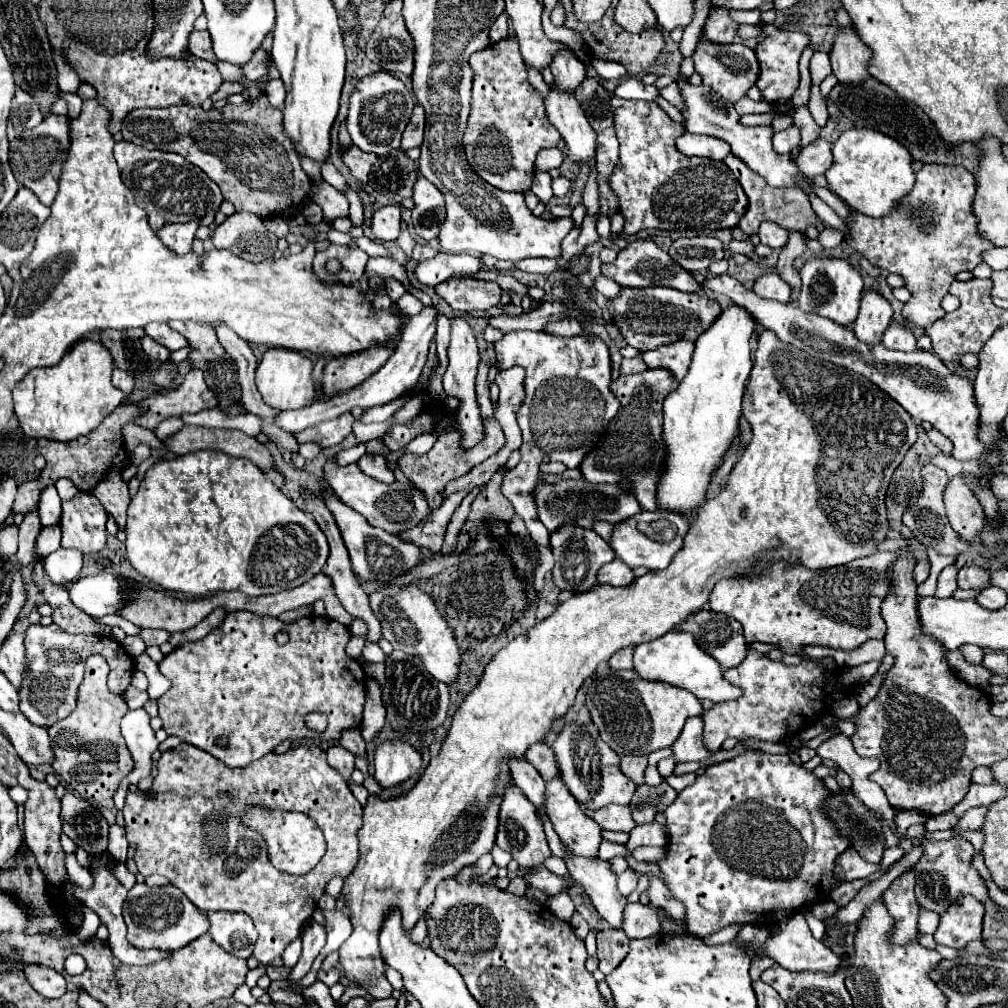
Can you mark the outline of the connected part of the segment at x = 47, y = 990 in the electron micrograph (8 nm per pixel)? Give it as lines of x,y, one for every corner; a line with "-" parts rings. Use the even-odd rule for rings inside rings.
23,963
23,973
29,985
43,997
59,999
65,995
67,985
61,973
47,965
37,965
37,963

